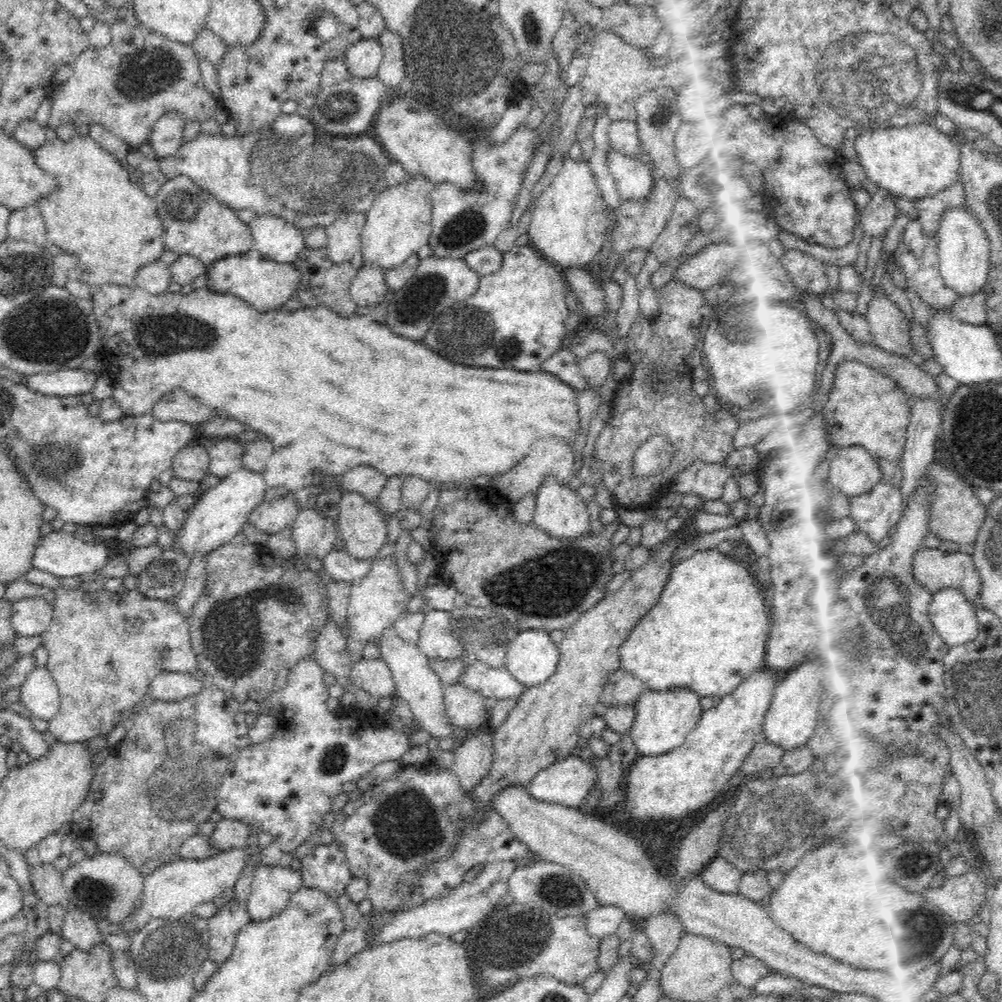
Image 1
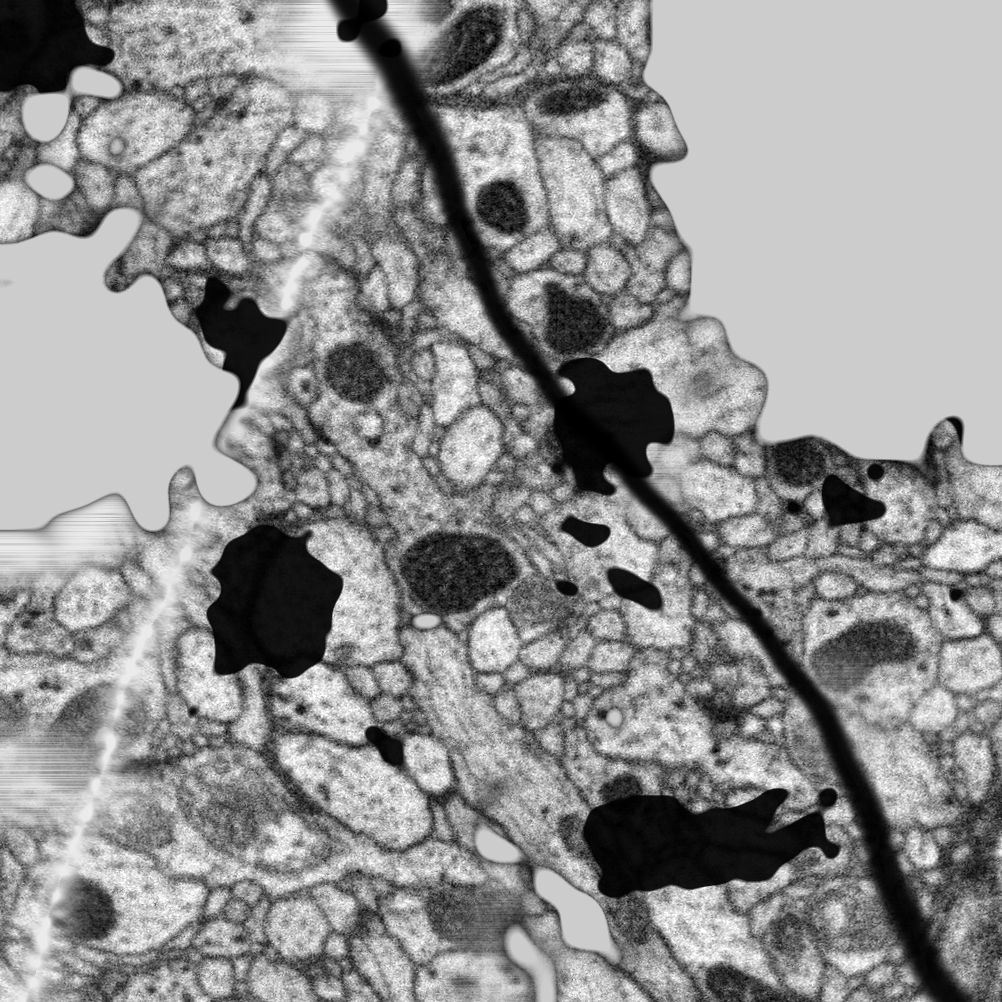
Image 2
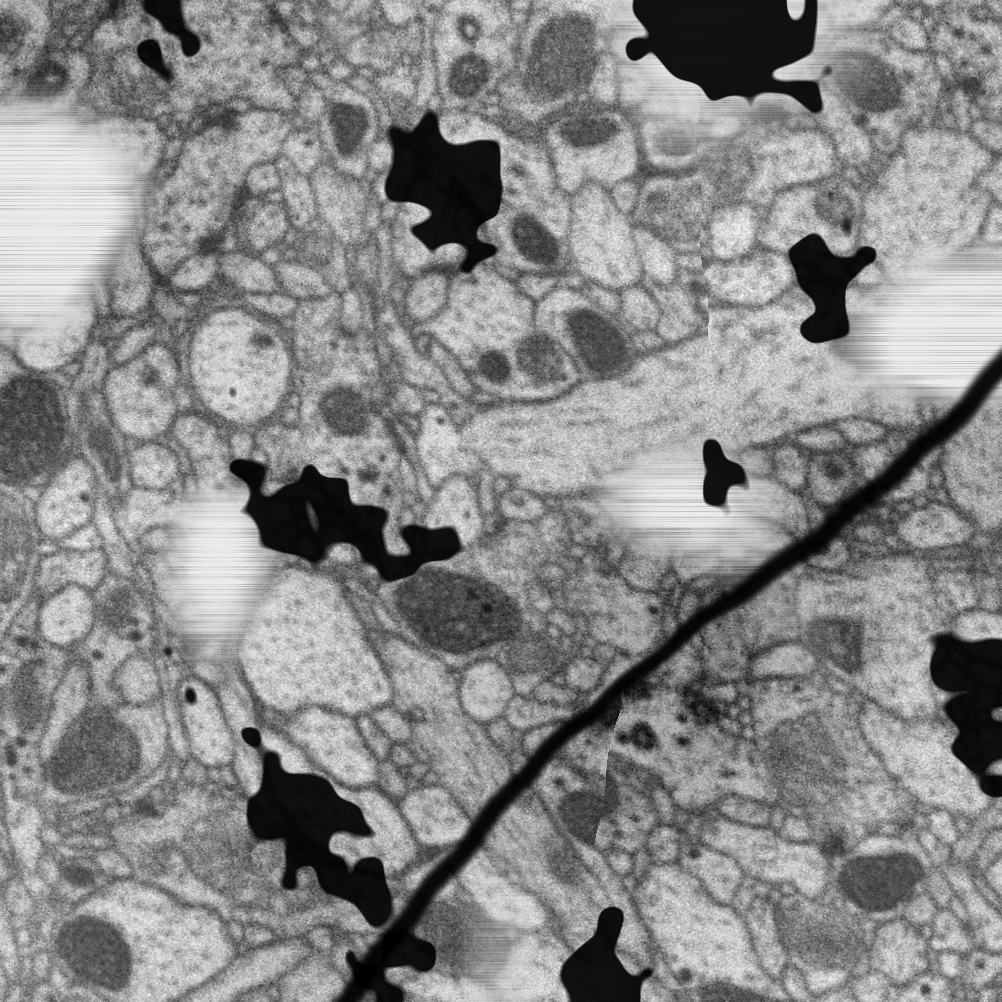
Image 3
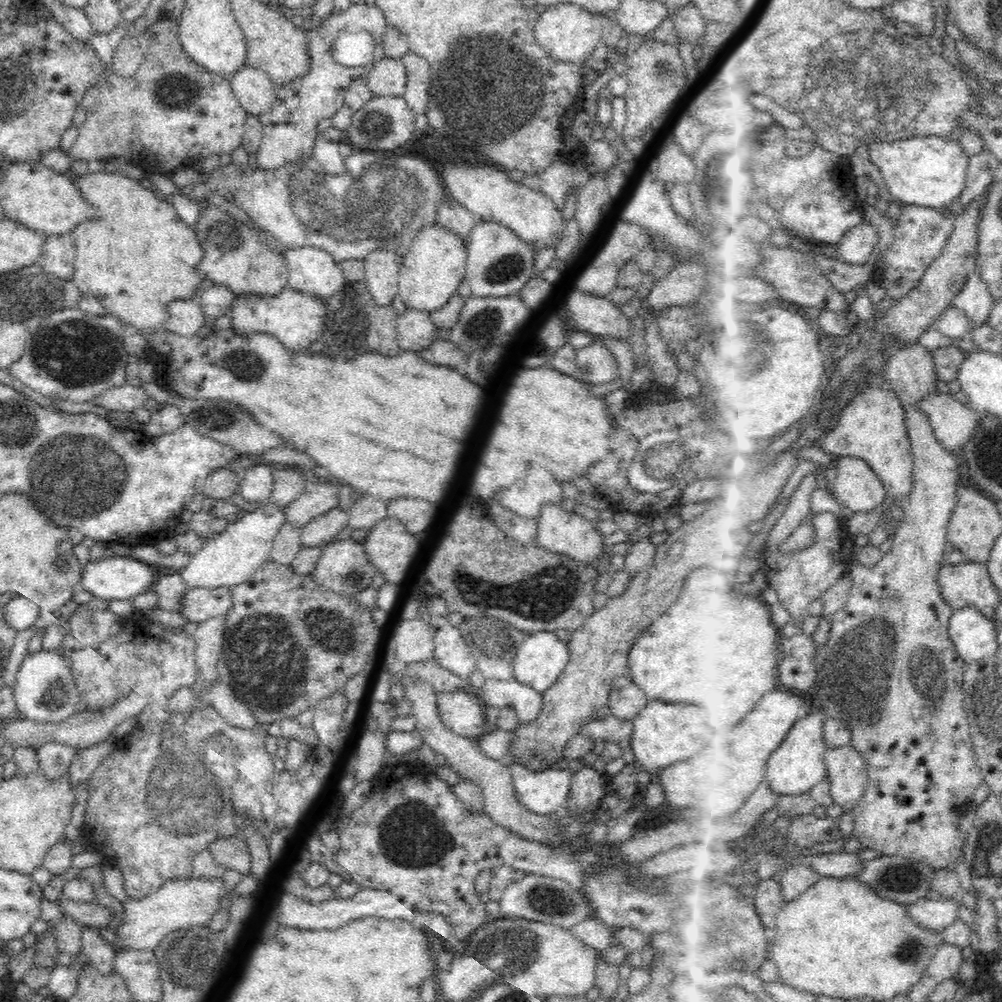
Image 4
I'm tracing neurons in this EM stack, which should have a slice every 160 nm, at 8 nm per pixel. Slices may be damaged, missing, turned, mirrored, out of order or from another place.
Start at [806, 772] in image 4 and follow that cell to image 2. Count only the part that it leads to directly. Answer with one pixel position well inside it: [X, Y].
[207, 681]

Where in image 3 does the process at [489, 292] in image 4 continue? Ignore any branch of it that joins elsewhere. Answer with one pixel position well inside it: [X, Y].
[508, 181]

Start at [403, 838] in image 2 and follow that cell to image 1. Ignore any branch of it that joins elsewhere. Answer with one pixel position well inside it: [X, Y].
[666, 787]

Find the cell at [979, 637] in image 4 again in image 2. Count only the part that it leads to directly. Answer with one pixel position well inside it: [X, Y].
[89, 599]

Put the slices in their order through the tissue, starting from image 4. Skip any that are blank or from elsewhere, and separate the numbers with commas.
4, 1, 3, 2

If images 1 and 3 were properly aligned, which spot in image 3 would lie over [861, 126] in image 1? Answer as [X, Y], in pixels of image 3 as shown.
[143, 131]

